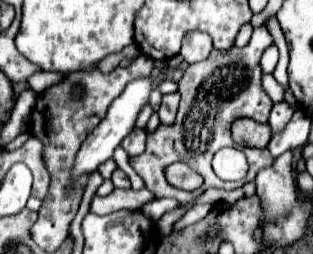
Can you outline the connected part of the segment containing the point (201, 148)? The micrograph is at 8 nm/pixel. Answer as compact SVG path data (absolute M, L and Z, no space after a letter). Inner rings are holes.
M263 22L259 28L255 28L251 42L245 48L231 48L227 52L213 50L213 54L205 62L191 64L185 70L185 76L179 82L179 92L181 92L181 104L177 112L177 122L173 126L161 124L157 132L147 136L147 148L143 154L133 156L129 162L135 168L135 172L143 178L145 188L149 188L157 198L177 198L179 202L189 202L197 196L197 192L185 192L175 186L171 186L165 178L165 168L171 162L185 162L189 168L199 172L205 182L203 190L207 188L221 188L221 190L235 190L241 188L243 184L251 182L257 176L257 170L269 166L273 162L273 156L269 154L267 148L241 148L247 156L249 162L249 172L243 180L239 182L223 182L211 168L211 158L217 150L225 146L235 146L231 138L231 124L237 118L251 116L252 119L266 123L269 119L269 112L273 108L273 100L267 96L267 92L261 86L261 54L273 46L273 36Z

